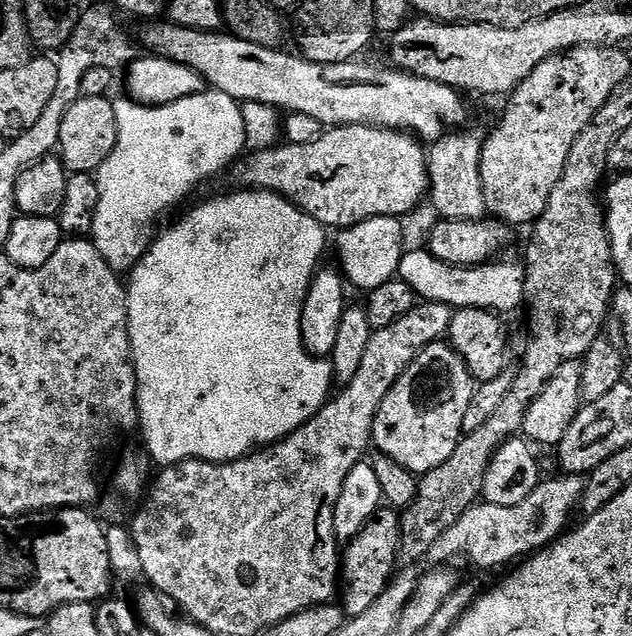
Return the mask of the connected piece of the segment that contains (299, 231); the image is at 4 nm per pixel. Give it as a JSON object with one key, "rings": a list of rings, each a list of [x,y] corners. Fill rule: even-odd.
{"rings":[[[207,88],[205,92],[193,94],[180,99],[171,105],[152,106],[137,104],[130,99],[114,101],[116,111],[116,127],[118,138],[112,155],[98,168],[97,178],[100,187],[100,203],[96,206],[96,219],[92,223],[90,237],[96,251],[114,268],[115,271],[130,269],[138,261],[138,266],[130,273],[130,281],[126,285],[126,306],[128,307],[128,335],[134,356],[134,370],[138,380],[138,420],[140,434],[146,440],[145,452],[155,466],[165,467],[178,465],[181,461],[239,461],[249,453],[255,452],[256,447],[266,447],[288,436],[299,429],[310,417],[320,412],[331,396],[330,387],[335,384],[333,367],[329,360],[311,357],[306,352],[302,336],[300,335],[300,319],[302,318],[302,304],[306,292],[310,290],[310,283],[319,268],[318,260],[326,249],[327,230],[316,219],[312,219],[303,209],[290,204],[277,193],[267,193],[264,189],[242,189],[238,193],[226,193],[223,197],[214,197],[203,205],[198,205],[179,225],[174,225],[163,237],[154,241],[154,246],[142,257],[146,249],[146,229],[154,225],[157,217],[165,215],[169,209],[174,209],[201,181],[214,177],[218,172],[239,160],[243,152],[242,144],[247,141],[251,150],[268,149],[277,146],[280,141],[280,113],[268,103],[252,103],[244,101],[239,104],[218,89]]]}

